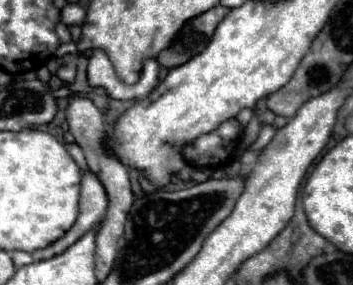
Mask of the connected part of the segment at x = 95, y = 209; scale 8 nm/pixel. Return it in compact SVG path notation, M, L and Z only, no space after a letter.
M83 172L81 180L81 200L79 200L79 216L85 220L85 232L89 232L107 210L107 194L103 184L91 172Z

